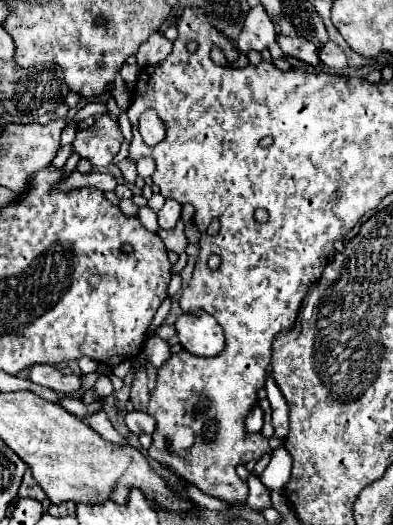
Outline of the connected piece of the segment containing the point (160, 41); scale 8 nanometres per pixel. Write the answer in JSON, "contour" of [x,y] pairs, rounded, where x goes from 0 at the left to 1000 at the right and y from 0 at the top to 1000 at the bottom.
{"contour":[[[389,61],[369,84],[359,84],[359,91],[349,95],[344,110],[349,110],[349,126],[384,126],[410,118],[415,110],[425,110],[440,95],[440,80],[425,76],[410,61]]]}

